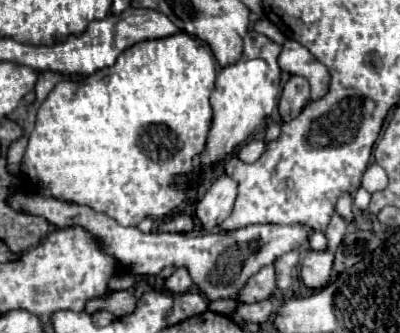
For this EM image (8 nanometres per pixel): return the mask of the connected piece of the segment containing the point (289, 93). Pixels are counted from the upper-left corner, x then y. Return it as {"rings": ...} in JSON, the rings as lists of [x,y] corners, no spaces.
{"rings":[[[291,76],[285,84],[279,100],[279,112],[283,122],[291,122],[297,118],[301,108],[305,108],[309,102],[309,82],[301,76]]]}

